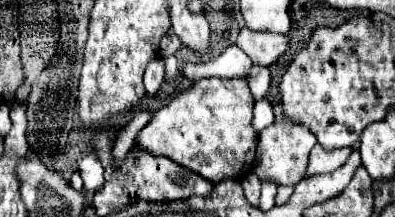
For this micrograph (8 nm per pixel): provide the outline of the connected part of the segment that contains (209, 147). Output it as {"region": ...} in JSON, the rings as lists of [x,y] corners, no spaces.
{"region":[[[246,78],[196,80],[188,90],[180,92],[170,104],[154,112],[154,118],[140,130],[134,144],[134,152],[146,150],[152,154],[164,154],[176,164],[208,178],[214,184],[224,178],[242,178],[252,170],[254,150],[258,142],[258,132],[252,128],[252,106],[254,106],[254,98],[250,94]]]}

